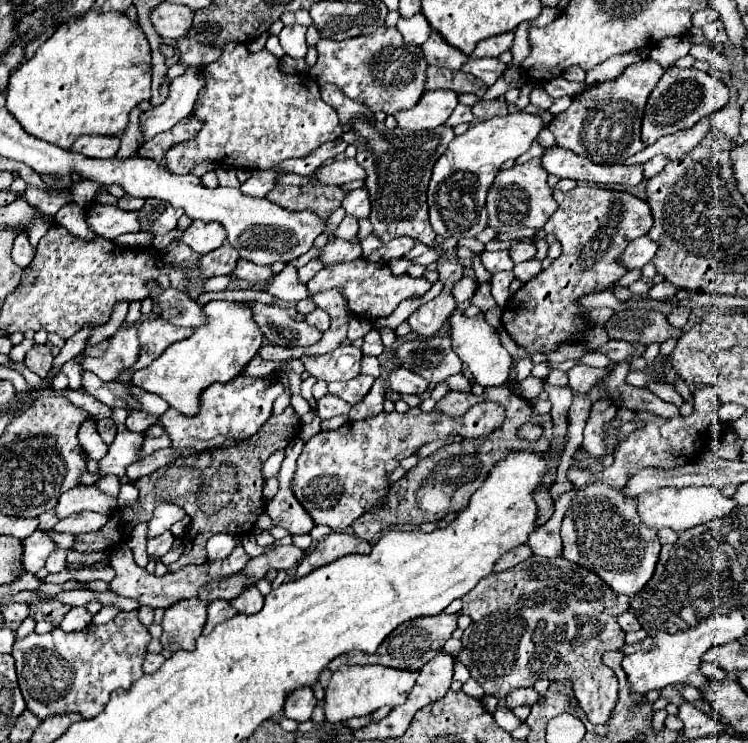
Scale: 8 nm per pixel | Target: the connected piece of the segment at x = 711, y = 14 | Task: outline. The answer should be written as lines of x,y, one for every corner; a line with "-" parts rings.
707,7
707,9
701,9
693,15
693,25
703,27
703,25
707,25
711,21
717,21
717,19
719,19
719,13
713,7

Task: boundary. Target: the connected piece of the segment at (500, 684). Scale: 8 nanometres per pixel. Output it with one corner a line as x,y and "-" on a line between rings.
529,557
527,561
493,573
481,579
471,593
463,597
463,615
471,617
471,625
463,631
463,647
455,655
463,663
471,677
485,689
487,695
505,699
511,691
521,687
533,687
539,679
571,681
577,703
587,713
591,723
605,723
617,701
617,677
603,665
601,657
607,651
621,649
625,645
625,633
617,625
617,615
629,609
627,595
615,595
611,587
589,569
583,569
563,557

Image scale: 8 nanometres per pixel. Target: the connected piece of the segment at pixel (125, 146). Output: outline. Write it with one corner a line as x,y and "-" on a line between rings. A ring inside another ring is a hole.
135,107
129,115
129,125
127,125
125,133
121,135
121,149
115,157
133,157
133,155
137,155
137,147
143,143
141,131
139,131
139,115
141,115
141,109

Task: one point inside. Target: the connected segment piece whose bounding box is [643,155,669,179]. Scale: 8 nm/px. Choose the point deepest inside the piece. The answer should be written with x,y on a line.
653,166

